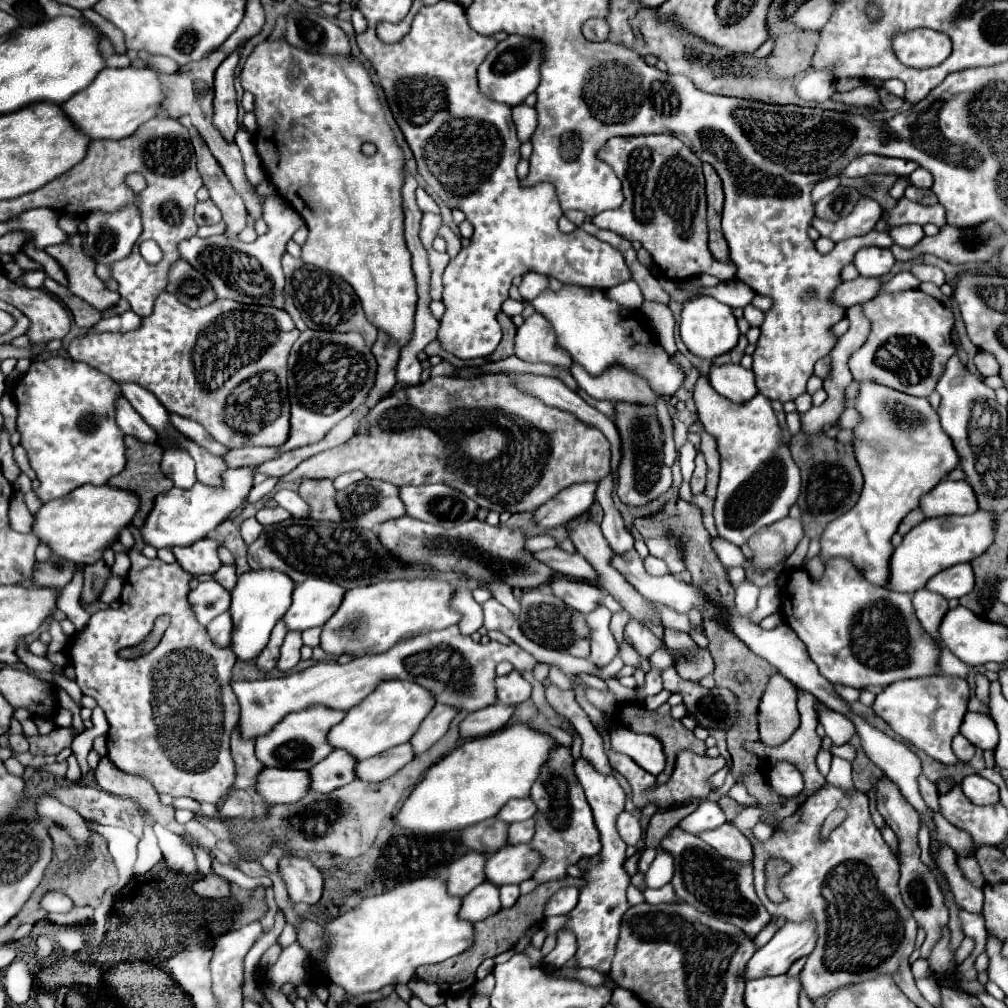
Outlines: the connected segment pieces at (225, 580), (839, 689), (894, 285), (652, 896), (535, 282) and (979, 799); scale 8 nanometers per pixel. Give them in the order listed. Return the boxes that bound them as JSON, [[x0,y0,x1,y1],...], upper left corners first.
[[213,564,238,591],[834,684,860,703],[882,271,920,293],[640,883,676,903],[518,273,548,301],[962,775,1000,805]]

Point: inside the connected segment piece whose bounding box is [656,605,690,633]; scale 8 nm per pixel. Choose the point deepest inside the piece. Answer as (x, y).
(672, 619)

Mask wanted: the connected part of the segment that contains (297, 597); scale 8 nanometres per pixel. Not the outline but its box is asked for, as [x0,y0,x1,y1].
[282,579,344,631]

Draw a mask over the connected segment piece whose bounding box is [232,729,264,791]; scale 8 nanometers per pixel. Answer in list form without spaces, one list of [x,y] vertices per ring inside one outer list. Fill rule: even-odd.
[[[232,731],[232,759],[236,765],[236,781],[234,787],[250,791],[250,785],[254,785],[256,773],[264,767],[256,755],[254,755],[254,741],[240,739],[238,731]]]

